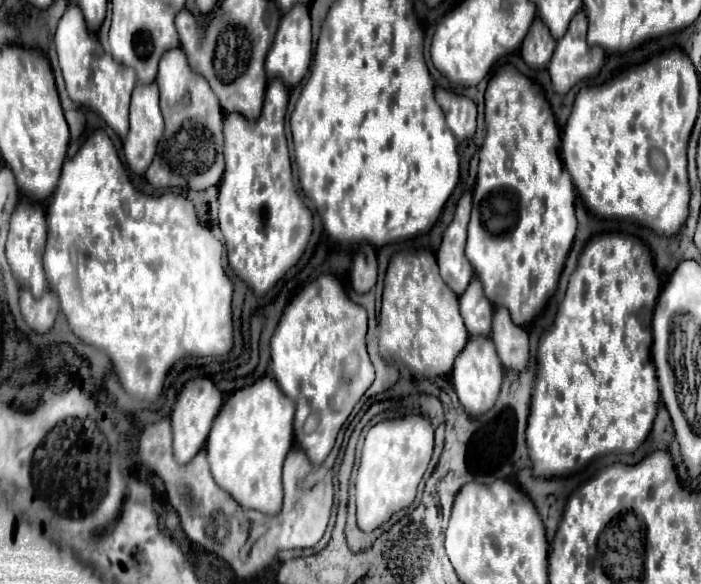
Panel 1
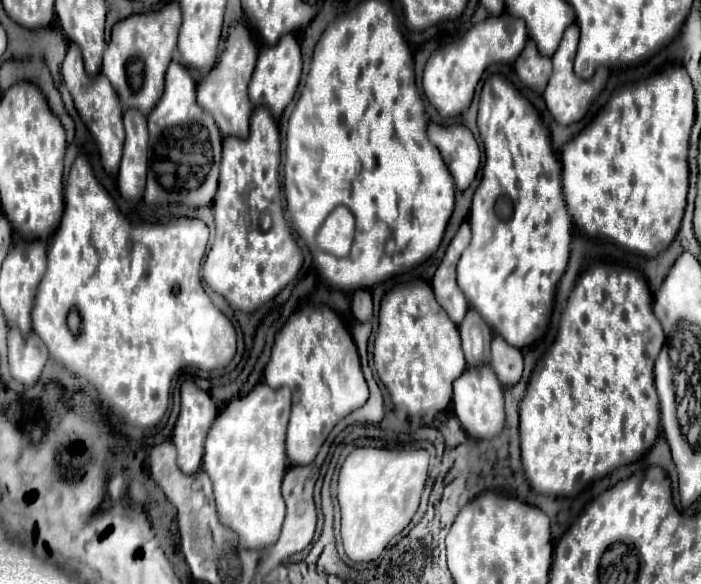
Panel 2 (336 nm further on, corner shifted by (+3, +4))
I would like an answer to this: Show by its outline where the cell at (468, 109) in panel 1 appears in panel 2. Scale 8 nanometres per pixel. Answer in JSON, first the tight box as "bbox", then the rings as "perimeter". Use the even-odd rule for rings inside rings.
{"bbox":[427,122,481,190],"perimeter":[[[431,122],[427,134],[429,140],[439,148],[449,172],[455,178],[457,188],[459,190],[469,188],[481,164],[481,150],[473,132],[463,122],[451,126]]]}

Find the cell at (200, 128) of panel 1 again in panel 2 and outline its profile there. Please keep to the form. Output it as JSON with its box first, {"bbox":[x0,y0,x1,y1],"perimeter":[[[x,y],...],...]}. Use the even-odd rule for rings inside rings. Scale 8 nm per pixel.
{"bbox":[143,60,223,206],"perimeter":[[[177,60],[167,68],[163,96],[147,116],[147,122],[149,168],[153,174],[147,174],[143,200],[149,206],[159,202],[185,206],[211,204],[219,182],[223,138],[213,116],[195,102],[195,80]]]}

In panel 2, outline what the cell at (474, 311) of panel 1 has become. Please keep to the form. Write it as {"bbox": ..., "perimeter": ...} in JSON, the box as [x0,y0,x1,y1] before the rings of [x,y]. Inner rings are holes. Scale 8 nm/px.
{"bbox":[459,310,493,366],"perimeter":[[[467,310],[465,320],[459,324],[463,352],[467,366],[483,366],[489,362],[489,342],[493,338],[491,328],[487,322],[477,314],[477,310]]]}

